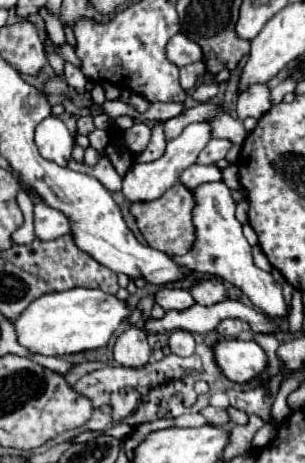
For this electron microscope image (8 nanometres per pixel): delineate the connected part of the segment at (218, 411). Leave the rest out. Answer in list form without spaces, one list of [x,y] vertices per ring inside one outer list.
[[[208,406],[206,410],[202,410],[202,414],[206,416],[208,424],[212,426],[226,426],[230,422],[230,414],[226,408],[214,408],[214,406]]]

